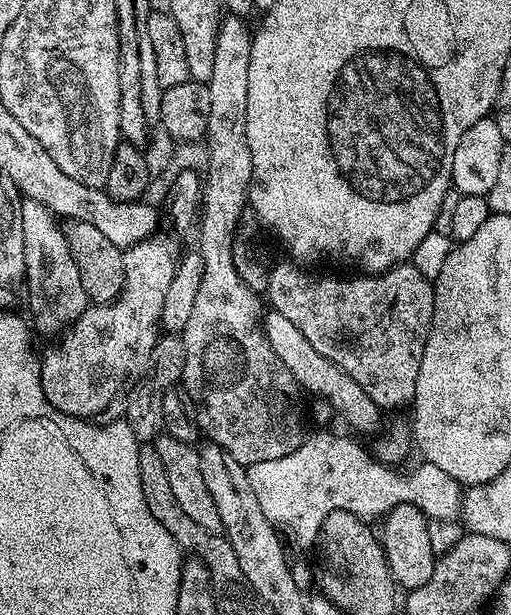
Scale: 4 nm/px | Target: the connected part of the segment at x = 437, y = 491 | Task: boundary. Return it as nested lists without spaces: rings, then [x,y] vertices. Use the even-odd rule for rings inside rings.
[[[311,432],[302,445],[280,459],[268,459],[264,463],[252,463],[245,466],[248,481],[252,483],[253,493],[261,504],[265,518],[287,538],[291,537],[298,545],[312,546],[319,540],[321,525],[334,511],[348,511],[361,517],[367,523],[377,522],[393,512],[398,505],[416,506],[423,514],[436,521],[457,520],[462,512],[463,486],[452,475],[447,475],[435,464],[421,462],[409,475],[389,465],[383,465],[362,445],[353,441],[355,438],[341,437],[338,433]]]

